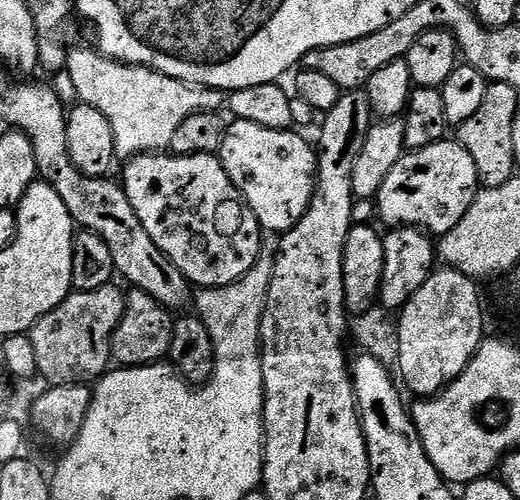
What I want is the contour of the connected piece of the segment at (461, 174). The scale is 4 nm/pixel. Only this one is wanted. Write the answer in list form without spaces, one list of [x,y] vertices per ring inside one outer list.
[[[445,139],[434,143],[430,147],[413,149],[405,152],[404,156],[394,163],[390,175],[386,175],[386,183],[374,198],[375,212],[379,220],[385,221],[388,227],[411,227],[422,229],[429,235],[443,235],[450,231],[450,227],[455,227],[458,219],[470,211],[470,203],[474,203],[476,194],[481,188],[478,167],[474,167],[474,159],[470,159],[470,151],[460,145],[459,140]]]

